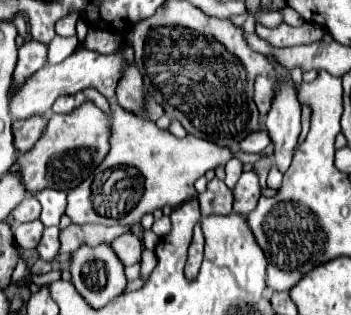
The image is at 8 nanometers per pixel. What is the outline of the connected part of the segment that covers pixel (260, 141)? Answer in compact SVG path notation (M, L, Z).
M262 124L260 130L252 132L250 136L246 136L246 138L240 142L240 150L242 150L242 152L262 152L268 144L270 144L270 136L268 136L268 130L266 130L264 124Z

